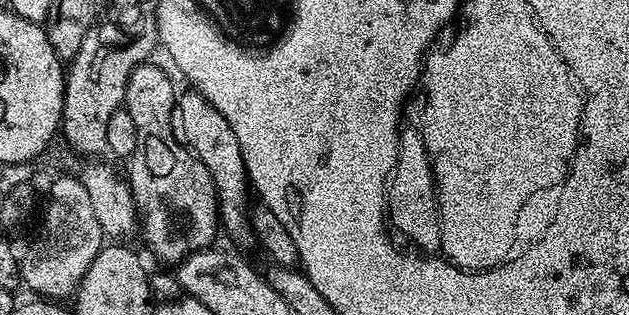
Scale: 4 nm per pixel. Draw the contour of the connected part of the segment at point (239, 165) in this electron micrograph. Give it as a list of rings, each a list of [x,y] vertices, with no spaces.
[[[188,89],[182,97],[177,98],[174,112],[174,126],[183,142],[187,144],[193,155],[210,173],[216,186],[216,198],[222,204],[222,231],[232,235],[236,243],[244,243],[250,239],[250,184],[248,170],[240,157],[238,137],[230,129],[230,121],[210,105],[210,101],[199,91]]]

